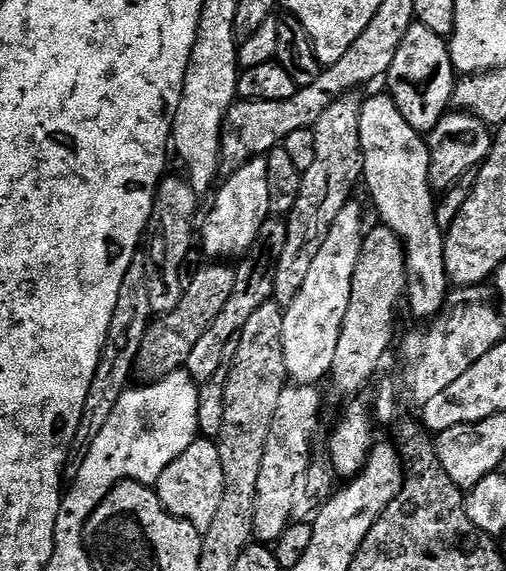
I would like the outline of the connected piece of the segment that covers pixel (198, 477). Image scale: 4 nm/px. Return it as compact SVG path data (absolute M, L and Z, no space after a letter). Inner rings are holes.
M198 438L194 440L167 470L155 481L157 497L161 499L171 514L189 520L198 530L211 526L211 518L215 518L219 506L223 502L225 489L224 459L216 439Z

